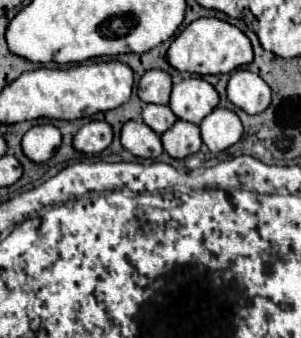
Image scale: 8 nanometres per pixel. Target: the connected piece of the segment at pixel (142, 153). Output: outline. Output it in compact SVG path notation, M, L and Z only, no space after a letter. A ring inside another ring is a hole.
M126 122L120 140L128 152L140 158L158 158L164 152L160 136L144 122Z

